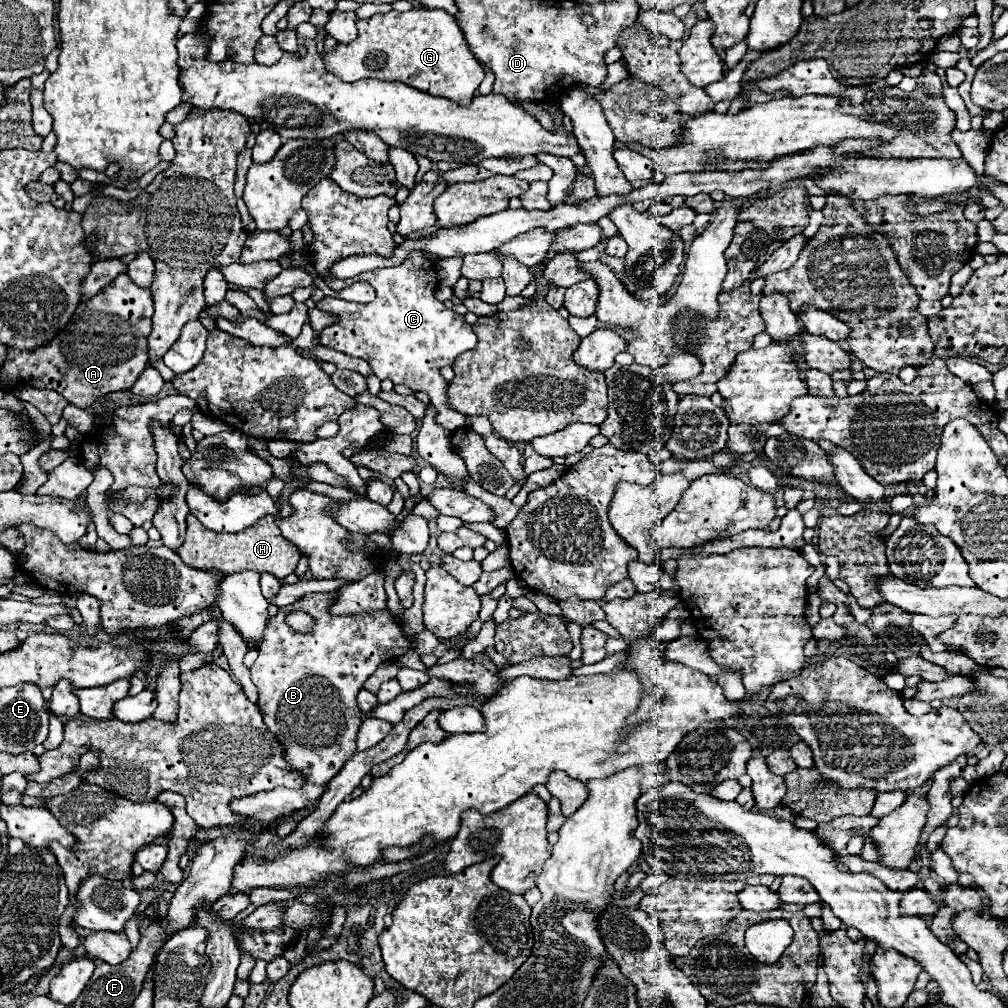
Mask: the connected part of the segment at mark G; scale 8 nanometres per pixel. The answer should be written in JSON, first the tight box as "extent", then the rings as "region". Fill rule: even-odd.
{"extent":[324,8,484,106],"region":[[[414,8],[410,12],[392,10],[388,14],[374,14],[372,18],[358,20],[358,38],[350,44],[336,44],[332,52],[326,52],[324,66],[344,82],[356,82],[362,78],[376,78],[390,82],[396,80],[412,88],[418,88],[426,94],[454,100],[460,106],[468,106],[472,102],[476,88],[484,80],[484,70],[480,62],[474,58],[474,54],[468,50],[468,44],[456,18],[446,14],[444,10],[428,10],[428,8]]]}

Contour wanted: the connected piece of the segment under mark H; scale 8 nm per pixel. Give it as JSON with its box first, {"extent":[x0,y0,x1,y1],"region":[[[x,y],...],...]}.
{"extent":[178,516,302,580],"region":[[[188,516],[188,530],[186,530],[186,540],[182,548],[178,550],[178,556],[182,558],[184,564],[200,570],[210,570],[210,572],[242,572],[242,570],[254,570],[254,572],[270,572],[276,578],[284,580],[288,574],[292,574],[298,566],[298,560],[302,552],[288,542],[274,516],[262,516],[254,526],[234,532],[234,534],[222,534],[222,532],[212,532],[204,528],[198,518]]]}

